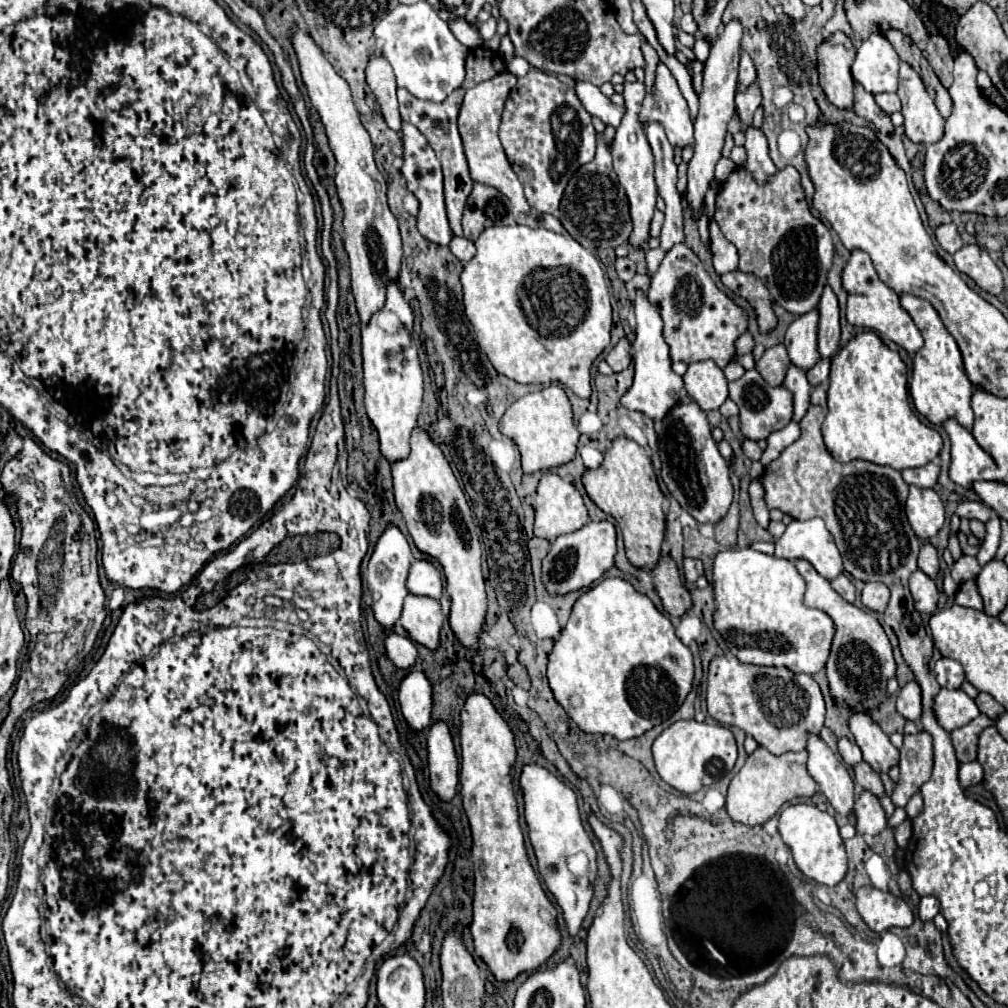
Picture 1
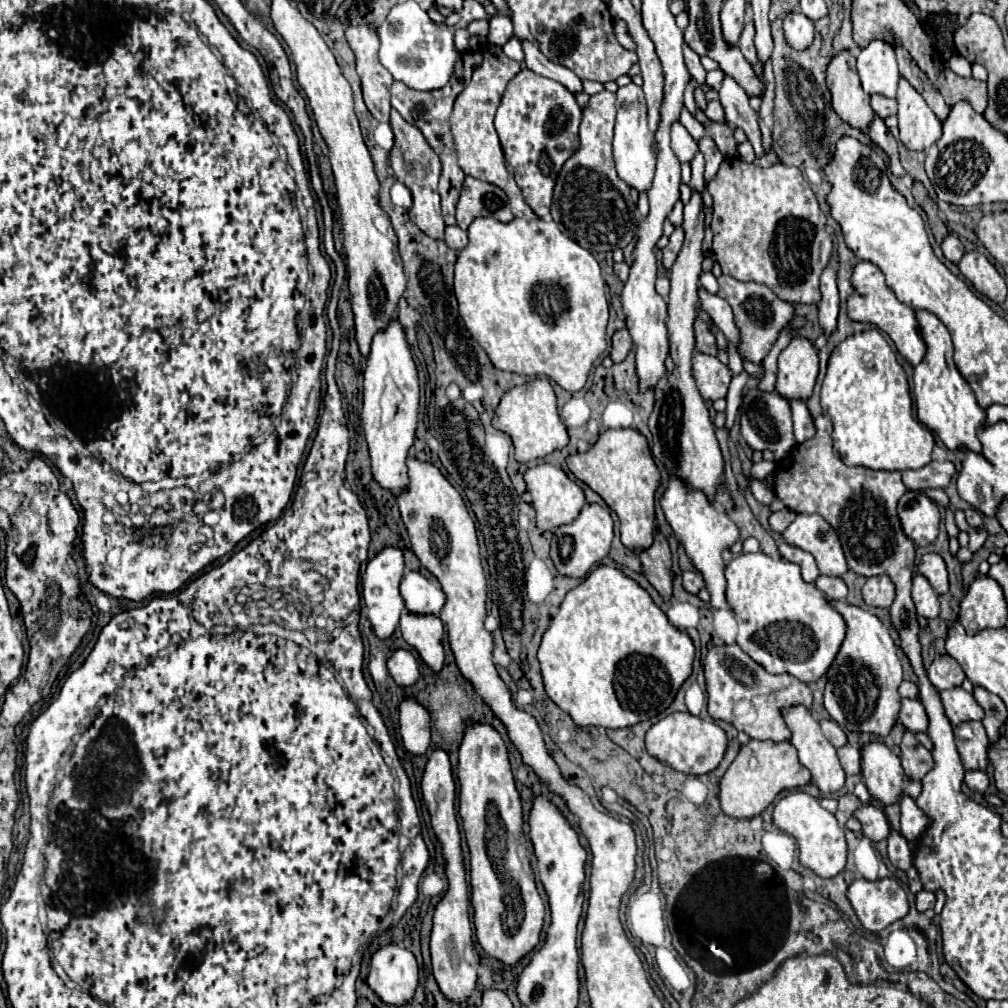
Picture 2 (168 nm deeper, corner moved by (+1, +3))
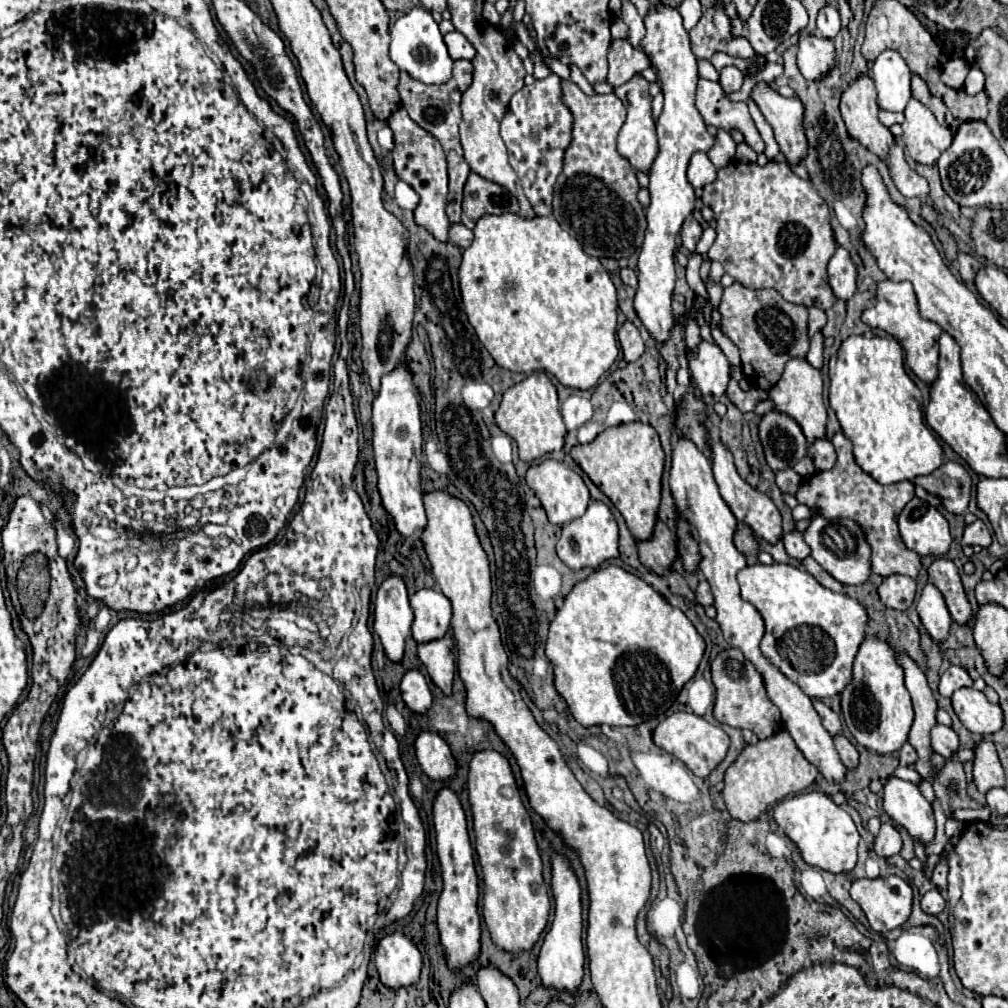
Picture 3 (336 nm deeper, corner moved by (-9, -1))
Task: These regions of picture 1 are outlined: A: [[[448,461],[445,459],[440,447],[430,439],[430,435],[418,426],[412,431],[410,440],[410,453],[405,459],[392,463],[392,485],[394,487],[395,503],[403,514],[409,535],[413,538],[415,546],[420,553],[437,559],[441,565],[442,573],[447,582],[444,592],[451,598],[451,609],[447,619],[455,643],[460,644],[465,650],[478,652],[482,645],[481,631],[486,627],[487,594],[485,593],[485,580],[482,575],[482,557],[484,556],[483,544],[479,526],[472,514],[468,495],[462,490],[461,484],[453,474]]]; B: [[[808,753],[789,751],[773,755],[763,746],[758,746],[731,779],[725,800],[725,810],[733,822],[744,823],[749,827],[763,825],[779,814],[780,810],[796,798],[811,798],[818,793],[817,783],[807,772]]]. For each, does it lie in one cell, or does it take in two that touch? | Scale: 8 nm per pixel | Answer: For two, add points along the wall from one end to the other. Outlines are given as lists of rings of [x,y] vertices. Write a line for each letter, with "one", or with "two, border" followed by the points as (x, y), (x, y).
A: one
B: one

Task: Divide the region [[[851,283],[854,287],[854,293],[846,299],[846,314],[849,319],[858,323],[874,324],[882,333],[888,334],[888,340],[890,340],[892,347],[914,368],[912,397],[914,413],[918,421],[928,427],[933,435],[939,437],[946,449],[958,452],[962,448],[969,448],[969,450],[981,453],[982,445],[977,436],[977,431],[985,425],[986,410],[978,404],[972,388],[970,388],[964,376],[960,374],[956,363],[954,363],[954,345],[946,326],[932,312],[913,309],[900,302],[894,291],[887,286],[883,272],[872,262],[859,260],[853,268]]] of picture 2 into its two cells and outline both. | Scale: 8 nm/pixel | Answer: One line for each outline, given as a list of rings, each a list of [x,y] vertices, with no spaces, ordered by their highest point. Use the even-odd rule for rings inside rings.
[[[859,260],[853,268],[851,283],[854,287],[854,293],[846,299],[846,314],[849,319],[877,326],[882,333],[888,334],[888,340],[890,340],[892,347],[910,365],[917,366],[924,359],[926,344],[920,331],[920,325],[916,321],[915,309],[906,306],[896,298],[894,291],[886,284],[883,272],[872,262]]]
[[[915,309],[915,315],[926,344],[924,359],[917,366],[913,366],[912,397],[915,417],[928,427],[933,435],[939,437],[946,449],[958,452],[962,448],[969,448],[981,453],[982,445],[977,431],[985,425],[986,410],[978,404],[972,388],[954,363],[954,345],[950,332],[932,312]]]

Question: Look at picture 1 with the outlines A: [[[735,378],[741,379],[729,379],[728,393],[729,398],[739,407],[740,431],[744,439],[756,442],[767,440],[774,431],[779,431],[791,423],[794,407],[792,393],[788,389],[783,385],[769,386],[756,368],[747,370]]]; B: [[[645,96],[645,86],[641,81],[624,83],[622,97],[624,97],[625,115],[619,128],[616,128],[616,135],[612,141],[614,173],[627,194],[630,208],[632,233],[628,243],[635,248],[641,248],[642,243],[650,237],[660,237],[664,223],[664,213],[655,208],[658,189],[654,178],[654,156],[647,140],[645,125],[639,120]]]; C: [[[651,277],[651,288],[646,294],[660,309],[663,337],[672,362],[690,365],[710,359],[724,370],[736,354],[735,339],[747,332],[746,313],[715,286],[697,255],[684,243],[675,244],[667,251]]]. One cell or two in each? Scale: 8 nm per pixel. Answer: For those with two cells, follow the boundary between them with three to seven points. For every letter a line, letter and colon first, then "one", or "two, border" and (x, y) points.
A: one
B: two, border (656, 209), (650, 218), (648, 227), (648, 234), (650, 236)
C: one

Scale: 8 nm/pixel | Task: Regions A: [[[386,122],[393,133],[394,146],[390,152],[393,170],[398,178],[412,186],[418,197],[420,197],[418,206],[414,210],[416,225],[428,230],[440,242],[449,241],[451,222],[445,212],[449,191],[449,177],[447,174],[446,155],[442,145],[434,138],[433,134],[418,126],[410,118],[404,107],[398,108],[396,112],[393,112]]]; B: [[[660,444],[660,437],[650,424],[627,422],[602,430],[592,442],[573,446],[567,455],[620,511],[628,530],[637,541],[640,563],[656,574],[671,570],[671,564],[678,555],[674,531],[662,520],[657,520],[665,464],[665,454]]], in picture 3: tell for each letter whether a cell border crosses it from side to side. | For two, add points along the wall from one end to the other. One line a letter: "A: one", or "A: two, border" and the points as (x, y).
A: one
B: two, border (657, 520), (653, 525), (651, 535), (646, 539), (639, 539), (637, 541)

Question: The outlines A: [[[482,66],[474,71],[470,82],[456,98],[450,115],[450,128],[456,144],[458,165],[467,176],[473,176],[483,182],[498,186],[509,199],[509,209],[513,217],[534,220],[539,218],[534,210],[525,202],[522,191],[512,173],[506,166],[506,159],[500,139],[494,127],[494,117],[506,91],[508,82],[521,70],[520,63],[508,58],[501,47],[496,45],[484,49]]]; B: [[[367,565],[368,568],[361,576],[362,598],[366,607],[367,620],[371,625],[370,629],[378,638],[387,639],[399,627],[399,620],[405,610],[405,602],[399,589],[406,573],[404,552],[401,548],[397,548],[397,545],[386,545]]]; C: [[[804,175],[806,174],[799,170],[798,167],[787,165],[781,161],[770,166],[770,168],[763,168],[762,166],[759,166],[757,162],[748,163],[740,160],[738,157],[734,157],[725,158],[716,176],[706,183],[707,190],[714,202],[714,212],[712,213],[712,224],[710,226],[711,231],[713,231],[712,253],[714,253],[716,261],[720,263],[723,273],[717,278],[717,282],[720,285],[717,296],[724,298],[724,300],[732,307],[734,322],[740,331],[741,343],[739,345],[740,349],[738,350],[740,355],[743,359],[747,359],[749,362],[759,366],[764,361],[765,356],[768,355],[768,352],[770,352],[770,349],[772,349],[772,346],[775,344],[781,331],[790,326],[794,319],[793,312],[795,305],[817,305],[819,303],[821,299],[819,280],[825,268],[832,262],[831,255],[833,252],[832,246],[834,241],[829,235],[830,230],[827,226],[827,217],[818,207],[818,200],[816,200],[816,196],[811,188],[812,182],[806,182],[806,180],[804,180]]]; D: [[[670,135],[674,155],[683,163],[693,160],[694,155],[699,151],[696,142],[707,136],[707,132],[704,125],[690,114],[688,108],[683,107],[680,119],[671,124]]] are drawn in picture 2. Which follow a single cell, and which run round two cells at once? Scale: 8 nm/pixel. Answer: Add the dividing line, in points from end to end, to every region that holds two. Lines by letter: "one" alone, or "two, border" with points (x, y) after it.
A: one
B: one
C: two, border (723, 274), (731, 275), (742, 281), (752, 280), (763, 283), (775, 295), (794, 305)
D: two, border (679, 119), (687, 131), (695, 142)

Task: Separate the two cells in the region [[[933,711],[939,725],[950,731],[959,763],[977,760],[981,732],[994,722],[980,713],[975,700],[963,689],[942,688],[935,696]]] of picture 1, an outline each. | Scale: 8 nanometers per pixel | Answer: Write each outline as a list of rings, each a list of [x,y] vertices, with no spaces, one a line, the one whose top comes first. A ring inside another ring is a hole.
[[[942,688],[935,696],[933,711],[937,722],[945,731],[963,727],[980,714],[975,700],[963,689]]]
[[[980,713],[967,725],[950,731],[957,760],[959,760],[960,764],[977,760],[979,737],[981,732],[990,727],[991,724],[994,724],[994,722],[987,715]]]

